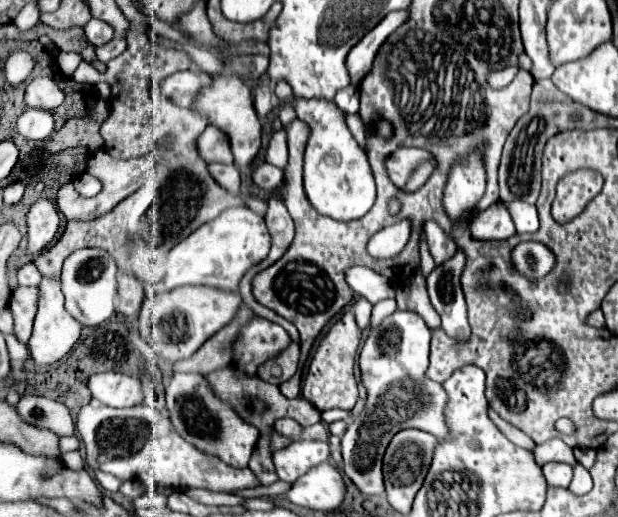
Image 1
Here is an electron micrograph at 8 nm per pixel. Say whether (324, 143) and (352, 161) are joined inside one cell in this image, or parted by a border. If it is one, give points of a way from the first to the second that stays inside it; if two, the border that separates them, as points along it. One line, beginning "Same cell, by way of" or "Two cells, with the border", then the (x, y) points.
Same cell, by way of (337, 143)

